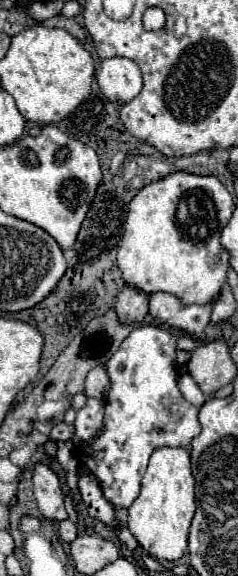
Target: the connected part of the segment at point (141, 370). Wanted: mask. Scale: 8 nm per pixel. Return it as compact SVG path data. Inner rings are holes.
M143 324L137 326L119 346L119 350L105 364L107 374L111 378L111 388L105 398L105 430L97 440L79 450L79 460L91 474L97 478L105 498L113 506L129 508L139 494L141 474L147 470L147 460L153 450L161 446L181 446L189 448L191 440L201 432L197 414L199 410L189 404L179 392L179 374L175 370L175 354L177 354L177 336L167 332L159 324Z

